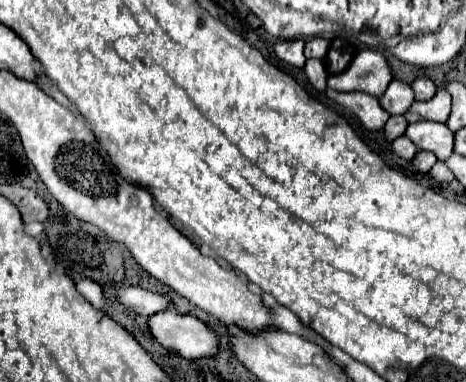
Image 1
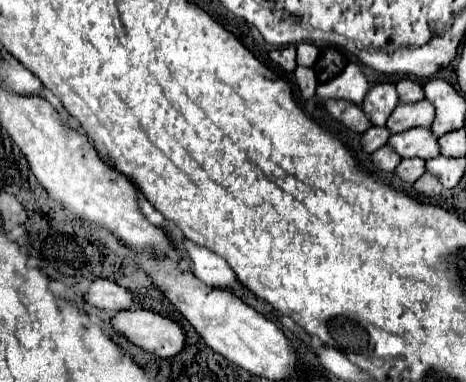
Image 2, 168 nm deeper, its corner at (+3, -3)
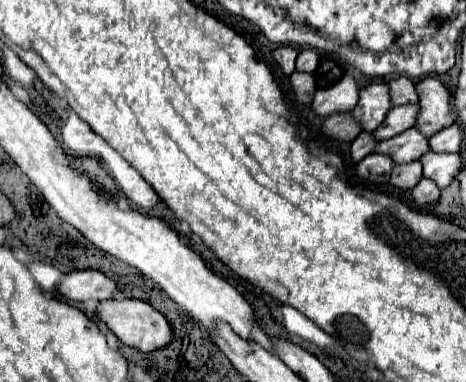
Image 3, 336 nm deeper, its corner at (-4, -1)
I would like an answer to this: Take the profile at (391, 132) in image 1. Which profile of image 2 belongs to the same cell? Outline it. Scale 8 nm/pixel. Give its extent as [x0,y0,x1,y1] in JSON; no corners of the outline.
[360,127,390,153]

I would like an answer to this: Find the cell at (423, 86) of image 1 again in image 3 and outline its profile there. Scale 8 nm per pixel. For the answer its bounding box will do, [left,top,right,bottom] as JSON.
[389,77,419,105]

